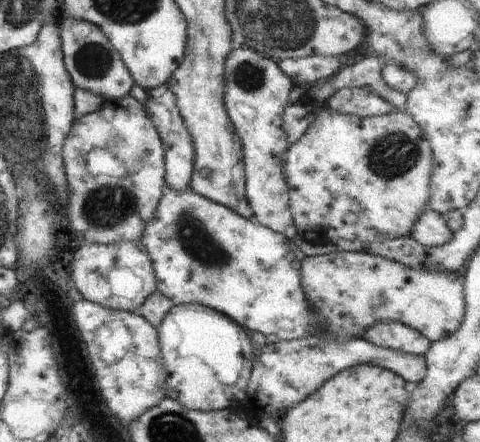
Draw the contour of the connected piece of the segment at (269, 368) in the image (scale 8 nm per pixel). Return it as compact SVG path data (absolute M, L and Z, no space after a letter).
M304 336L295 340L279 340L273 344L266 344L264 351L256 356L253 361L253 368L247 383L246 395L250 401L261 408L260 415L276 417L278 411L282 411L287 407L292 407L294 404L306 399L308 395L314 393L325 381L328 381L333 375L343 372L345 369L353 368L358 364L375 365L392 373L397 373L405 381L412 383L421 382L427 374L427 365L425 357L413 356L398 350L381 348L370 343L362 338L352 338L351 340L340 340L335 342L325 342L316 336Z

